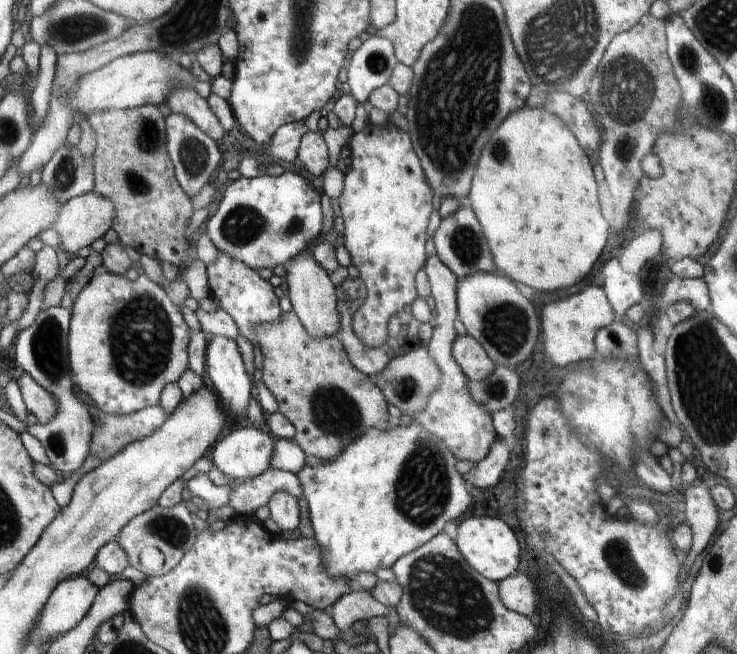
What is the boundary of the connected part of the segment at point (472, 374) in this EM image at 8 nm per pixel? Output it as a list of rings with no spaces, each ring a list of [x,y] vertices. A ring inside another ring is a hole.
[[[457,335],[453,342],[453,357],[472,382],[484,381],[496,368],[485,347],[472,335]]]

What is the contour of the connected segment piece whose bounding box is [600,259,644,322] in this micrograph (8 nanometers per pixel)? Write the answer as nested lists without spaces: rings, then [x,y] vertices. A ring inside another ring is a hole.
[[[618,259],[606,262],[600,273],[604,276],[602,288],[613,305],[616,318],[622,322],[626,321],[627,310],[633,304],[641,304],[642,298],[644,298],[639,275],[624,272]]]

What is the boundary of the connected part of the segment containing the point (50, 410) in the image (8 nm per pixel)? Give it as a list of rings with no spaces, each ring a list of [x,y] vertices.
[[[24,373],[19,380],[17,380],[27,409],[33,413],[42,424],[50,424],[57,418],[60,412],[58,406],[58,399],[48,388],[42,386],[38,379],[30,373]]]

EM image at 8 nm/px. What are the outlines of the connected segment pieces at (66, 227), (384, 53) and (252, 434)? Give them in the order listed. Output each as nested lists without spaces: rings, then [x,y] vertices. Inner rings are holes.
[[[90,192],[86,196],[74,198],[63,205],[58,222],[54,224],[53,229],[61,237],[60,247],[72,258],[78,256],[82,248],[91,247],[96,240],[104,238],[112,230],[116,218],[118,218],[118,206],[110,198]]]
[[[377,34],[363,41],[360,48],[351,53],[350,66],[347,66],[350,94],[360,104],[366,102],[366,100],[369,100],[372,90],[388,84],[396,64],[397,58],[395,57],[394,46],[392,46],[392,42],[388,38]]]
[[[238,425],[230,430],[226,438],[214,447],[211,452],[211,460],[214,466],[236,482],[242,478],[254,478],[260,476],[265,470],[271,468],[272,452],[274,452],[274,437],[268,430],[260,430],[256,426]]]

